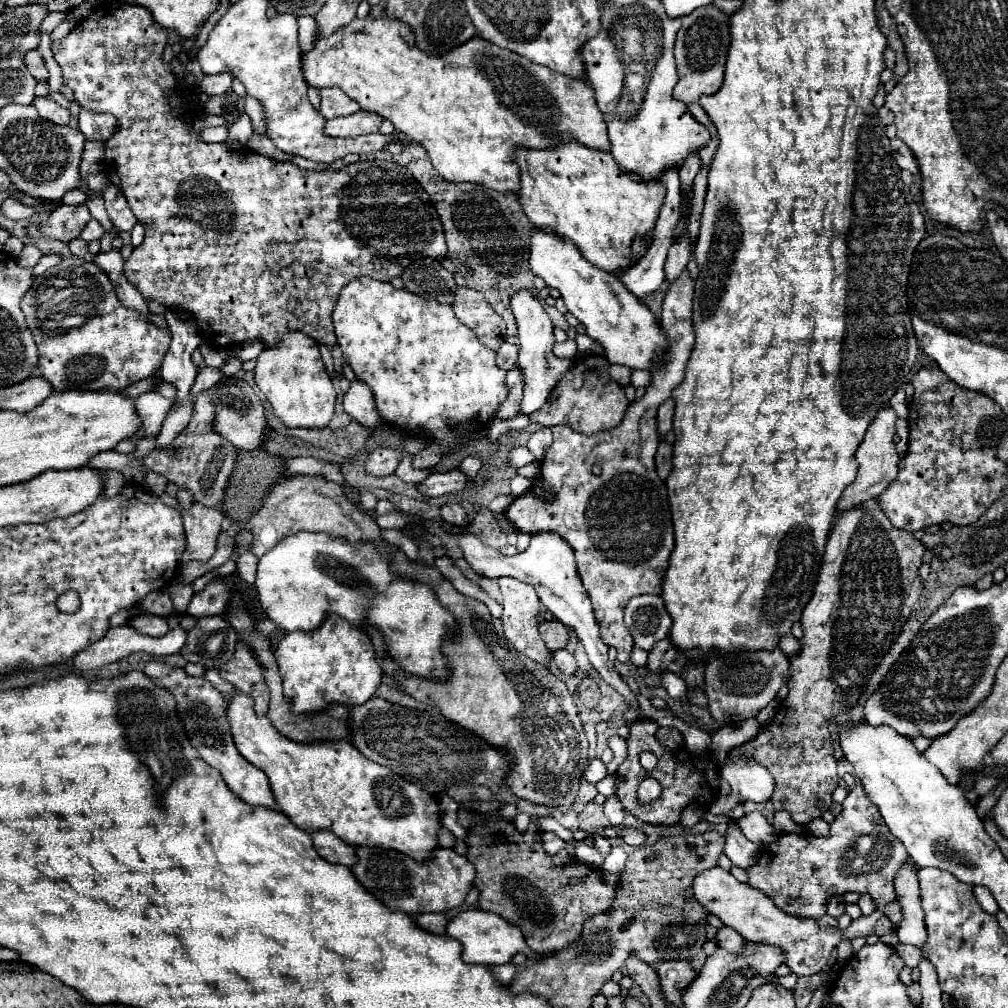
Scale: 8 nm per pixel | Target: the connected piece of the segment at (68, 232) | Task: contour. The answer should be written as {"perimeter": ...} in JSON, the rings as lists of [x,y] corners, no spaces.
{"perimeter":[[[60,205],[56,211],[50,213],[50,217],[30,223],[28,233],[30,237],[46,235],[68,243],[70,239],[76,239],[80,235],[90,217],[92,215],[86,205]]]}

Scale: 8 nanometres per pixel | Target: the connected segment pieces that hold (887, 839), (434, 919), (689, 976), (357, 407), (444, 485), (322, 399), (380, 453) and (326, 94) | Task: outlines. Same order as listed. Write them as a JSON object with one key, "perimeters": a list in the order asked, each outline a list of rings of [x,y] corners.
{"perimeters":[[[[854,785],[844,801],[844,811],[830,823],[828,837],[781,834],[760,851],[760,859],[746,873],[748,885],[768,895],[784,913],[818,919],[826,913],[826,901],[846,891],[870,893],[874,903],[890,903],[896,897],[894,877],[906,861],[908,853],[900,839],[884,827],[876,805],[864,795],[864,787]]],[[[430,913],[430,915],[422,915],[418,919],[418,925],[428,931],[428,933],[434,933],[434,935],[444,935],[444,927],[446,927],[448,919],[440,913]]],[[[676,959],[662,961],[656,971],[658,971],[658,977],[660,977],[664,997],[670,1003],[678,1005],[680,1003],[680,991],[684,991],[684,987],[688,983],[692,983],[692,979],[696,977],[696,971],[684,959],[682,961],[676,961]]],[[[354,379],[350,383],[350,389],[346,391],[346,395],[342,399],[342,405],[344,405],[344,411],[364,427],[372,429],[372,427],[378,427],[382,423],[382,419],[376,415],[376,405],[374,405],[374,399],[372,399],[372,391],[360,379]]],[[[454,469],[450,473],[430,473],[428,479],[418,485],[418,491],[426,497],[438,497],[450,491],[460,491],[466,487],[466,483],[470,483],[470,479],[464,479],[460,471]]],[[[304,333],[284,335],[284,339],[276,347],[264,351],[256,359],[254,377],[256,377],[258,389],[270,401],[274,415],[286,427],[322,429],[332,419],[336,393],[334,393],[330,375],[326,373],[318,345],[312,337]]],[[[378,447],[374,449],[368,459],[366,459],[366,473],[376,475],[376,477],[384,477],[394,473],[398,461],[402,457],[402,451],[394,451],[394,449],[386,449],[386,447]]],[[[324,87],[324,89],[320,89],[320,97],[322,97],[320,113],[322,113],[326,119],[350,115],[350,113],[356,113],[356,111],[360,109],[360,105],[358,105],[356,101],[352,101],[342,89]]]]}

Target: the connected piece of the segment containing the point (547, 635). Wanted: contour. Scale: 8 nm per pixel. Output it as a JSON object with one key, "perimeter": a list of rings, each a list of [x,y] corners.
{"perimeter":[[[552,619],[552,621],[542,621],[540,623],[540,635],[546,643],[548,649],[562,649],[568,643],[568,629],[564,625],[560,625],[560,621]]]}

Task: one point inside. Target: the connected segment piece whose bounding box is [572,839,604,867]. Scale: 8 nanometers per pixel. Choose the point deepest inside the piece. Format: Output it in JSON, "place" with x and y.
{"place":[586,854]}

